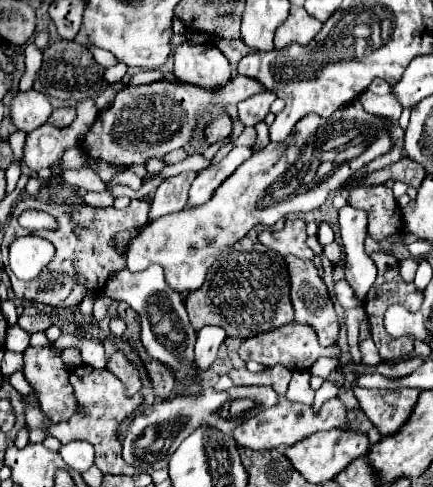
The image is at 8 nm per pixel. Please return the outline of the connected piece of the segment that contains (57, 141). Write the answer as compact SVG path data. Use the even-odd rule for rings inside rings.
M85 99L77 105L77 117L75 121L65 127L57 129L49 123L43 127L31 131L25 141L25 153L23 161L31 171L39 171L43 167L51 167L61 159L61 153L65 149L80 148L83 135L87 133L87 127L95 121L95 115L99 113L93 99Z

